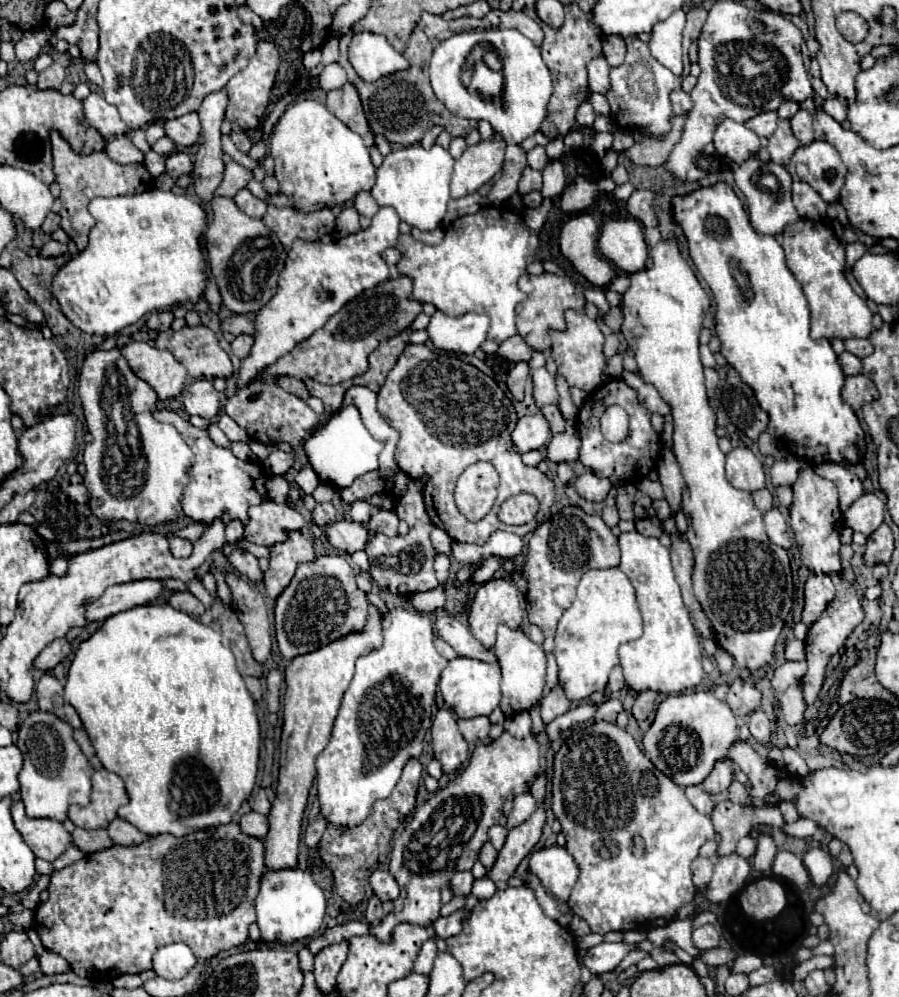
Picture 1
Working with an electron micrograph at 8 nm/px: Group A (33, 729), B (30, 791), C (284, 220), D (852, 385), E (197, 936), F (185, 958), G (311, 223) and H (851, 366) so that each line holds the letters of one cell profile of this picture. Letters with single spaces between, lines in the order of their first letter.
A B
C G
D
E
F
H

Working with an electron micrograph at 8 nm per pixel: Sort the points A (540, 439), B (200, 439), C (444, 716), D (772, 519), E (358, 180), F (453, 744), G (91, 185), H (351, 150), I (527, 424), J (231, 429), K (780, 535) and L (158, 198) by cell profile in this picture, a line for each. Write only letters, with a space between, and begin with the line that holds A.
A I
B
C F
D K
E H
G
J
L

